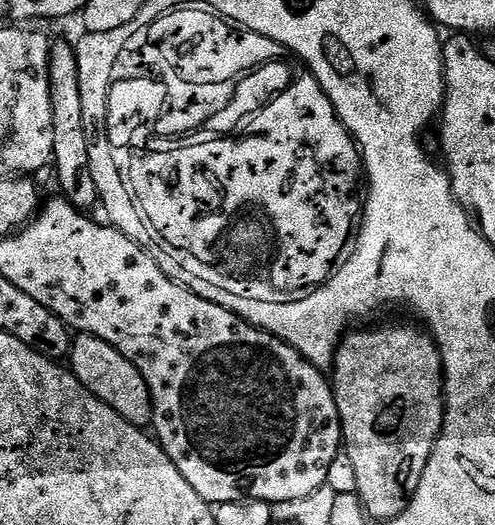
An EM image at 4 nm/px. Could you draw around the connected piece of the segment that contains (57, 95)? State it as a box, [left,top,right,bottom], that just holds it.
[49,42,100,212]

